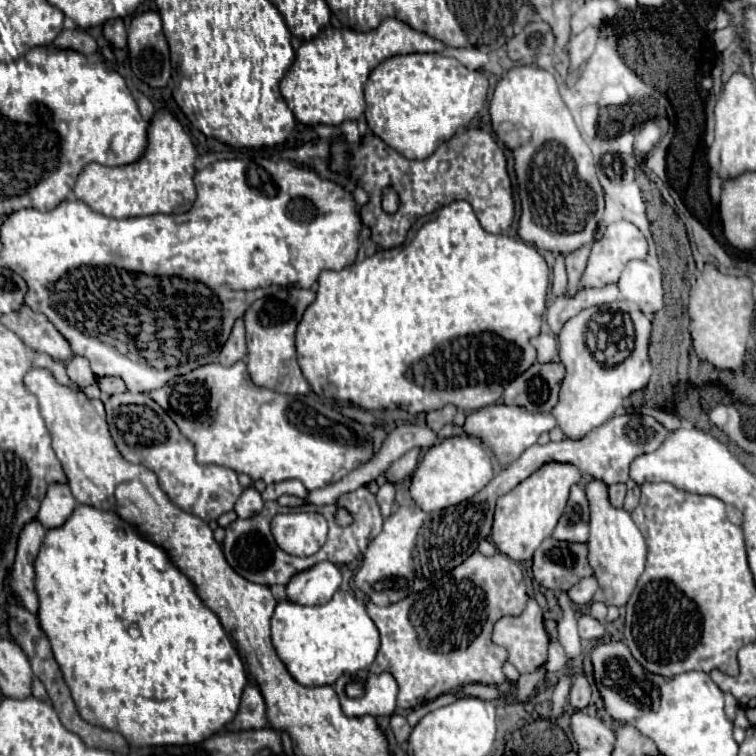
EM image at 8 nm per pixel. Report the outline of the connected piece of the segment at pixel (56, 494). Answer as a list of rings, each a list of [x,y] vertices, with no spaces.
[[[59,482],[49,484],[47,492],[45,492],[45,498],[41,502],[41,508],[39,508],[37,520],[45,528],[61,526],[71,516],[75,504],[77,502],[75,502],[75,498],[73,498],[67,484],[59,484]]]

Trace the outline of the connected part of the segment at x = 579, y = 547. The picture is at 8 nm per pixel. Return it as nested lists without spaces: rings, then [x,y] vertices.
[[[543,540],[533,554],[533,576],[543,588],[567,592],[581,578],[593,576],[587,562],[587,544]]]

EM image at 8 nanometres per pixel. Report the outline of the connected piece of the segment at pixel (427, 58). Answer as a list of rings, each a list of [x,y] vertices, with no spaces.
[[[405,54],[381,62],[365,84],[365,118],[371,132],[411,160],[431,156],[461,126],[467,126],[487,100],[487,78],[443,54]]]

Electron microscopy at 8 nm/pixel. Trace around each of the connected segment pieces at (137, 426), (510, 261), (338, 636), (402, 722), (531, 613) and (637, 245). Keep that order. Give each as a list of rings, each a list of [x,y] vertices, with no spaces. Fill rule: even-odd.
[[[123,392],[113,394],[105,402],[105,410],[109,432],[123,458],[151,468],[159,476],[159,482],[167,496],[181,510],[191,512],[205,522],[217,520],[221,514],[233,510],[235,500],[243,492],[241,484],[237,482],[237,474],[223,466],[197,464],[193,444],[179,432],[175,422],[157,402],[153,402],[145,394]]]
[[[465,200],[451,202],[435,212],[435,218],[419,228],[415,238],[409,244],[375,252],[361,262],[353,262],[351,266],[335,272],[323,270],[319,276],[319,288],[315,302],[305,310],[303,320],[297,328],[297,360],[303,376],[311,384],[311,390],[317,396],[333,398],[339,402],[351,402],[365,410],[385,410],[385,408],[401,408],[407,406],[411,414],[439,410],[447,404],[453,404],[465,412],[479,410],[483,406],[495,404],[501,400],[501,394],[509,382],[513,382],[519,374],[523,374],[535,362],[535,348],[531,346],[531,338],[539,336],[541,320],[545,312],[545,298],[549,286],[549,268],[545,258],[523,240],[515,240],[505,234],[489,234],[481,228],[473,208]]]
[[[335,592],[335,596],[321,606],[299,606],[287,600],[281,600],[271,618],[271,642],[277,650],[277,656],[287,666],[289,674],[303,686],[325,686],[335,684],[343,674],[355,674],[363,668],[369,668],[379,650],[379,630],[369,618],[365,604],[359,602],[351,592]]]
[[[393,714],[393,718],[389,720],[389,726],[391,726],[391,730],[393,730],[393,734],[395,734],[395,738],[397,738],[399,744],[403,744],[409,738],[409,734],[411,734],[411,726],[407,724],[405,716]]]
[[[531,598],[525,610],[519,616],[503,616],[495,622],[493,628],[493,642],[507,648],[507,662],[511,662],[519,672],[533,672],[547,662],[547,648],[549,648],[549,634],[543,624],[543,612],[539,604]]]
[[[617,220],[613,224],[607,226],[607,232],[605,236],[593,244],[593,250],[591,250],[591,256],[589,256],[589,262],[587,262],[587,268],[585,268],[585,274],[581,278],[581,288],[583,286],[605,286],[605,284],[611,284],[611,282],[617,282],[619,280],[619,274],[623,270],[623,266],[629,262],[629,260],[643,260],[647,256],[647,240],[645,236],[641,234],[641,230],[627,222],[627,220]]]

